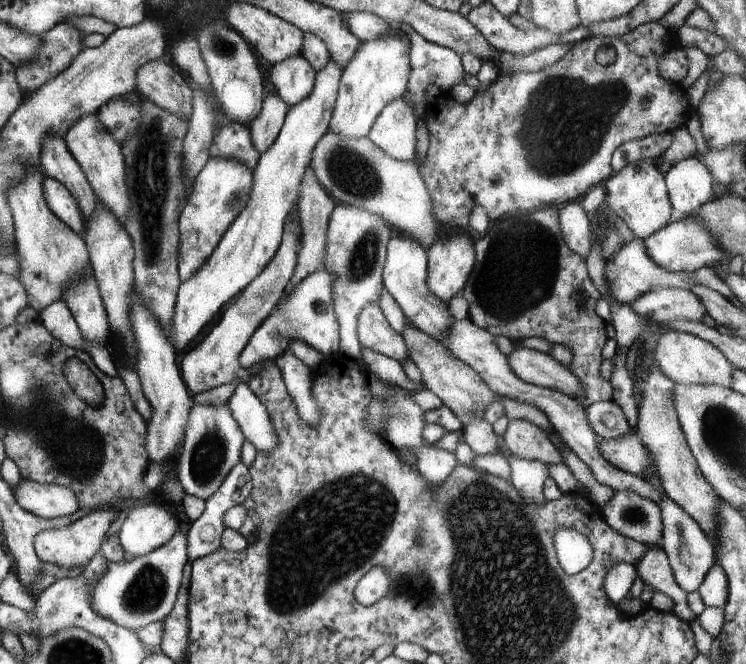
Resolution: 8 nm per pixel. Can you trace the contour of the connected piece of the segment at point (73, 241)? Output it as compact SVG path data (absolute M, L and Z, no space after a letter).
M41 168L29 170L19 182L7 188L7 206L13 216L15 244L21 262L21 274L17 278L25 284L29 292L29 306L37 314L55 300L61 300L65 286L91 266L85 240L71 228L67 228L67 224L63 224L57 214L51 212L43 188L45 178L47 176Z

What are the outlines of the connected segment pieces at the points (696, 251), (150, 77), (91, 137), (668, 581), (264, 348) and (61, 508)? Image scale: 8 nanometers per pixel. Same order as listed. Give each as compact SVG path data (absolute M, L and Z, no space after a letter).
M673 220L667 226L659 228L657 232L653 232L649 238L643 240L645 252L649 256L649 260L653 260L653 264L657 264L657 268L663 268L665 272L695 272L699 268L709 268L711 264L721 264L725 272L729 272L729 266L723 264L723 252L715 246L713 236L709 236L709 232L695 220Z
M161 58L143 64L139 72L135 72L135 90L141 98L189 120L193 90L189 88L185 76L177 68L167 66Z
M95 112L95 114L87 114L87 116L81 116L79 120L75 120L73 126L67 130L67 134L63 134L63 136L67 140L69 154L75 156L75 160L83 168L87 182L91 182L91 188L97 194L97 200L107 202L107 206L111 206L111 210L115 210L115 216L123 222L127 216L127 206L131 204L131 200L129 200L127 180L125 180L127 166L123 160L121 146L113 138L113 132L107 130L107 126L99 120L99 116Z
M647 548L647 552L641 556L641 562L637 564L637 572L645 588L653 588L653 592L663 592L673 600L675 606L671 614L677 614L687 624L691 624L697 618L697 614L693 614L687 606L685 590L679 588L673 578L673 570L663 548Z
M321 268L307 274L289 292L285 290L273 312L263 320L263 324L259 324L259 328L243 348L239 356L239 366L247 368L259 360L261 362L273 360L281 356L289 348L289 342L293 340L301 340L307 346L319 350L323 354L323 360L339 354L339 322L331 300L331 286L333 286L333 274Z
M19 480L19 486L15 486L19 504L47 520L63 518L65 514L77 512L79 498L73 488L59 486L59 484L39 484L35 480Z

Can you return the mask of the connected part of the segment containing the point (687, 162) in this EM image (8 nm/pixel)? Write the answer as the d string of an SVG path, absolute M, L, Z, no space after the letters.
M685 158L673 164L665 174L667 196L675 216L687 216L697 206L713 198L715 180L707 172L707 166L697 158Z

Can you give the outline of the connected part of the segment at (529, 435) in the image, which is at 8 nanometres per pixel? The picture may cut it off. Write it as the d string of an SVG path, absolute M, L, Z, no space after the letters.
M509 420L503 442L511 456L517 456L521 460L539 460L545 464L565 464L565 458L561 450L557 450L549 440L543 428L537 428L535 424L527 420Z

